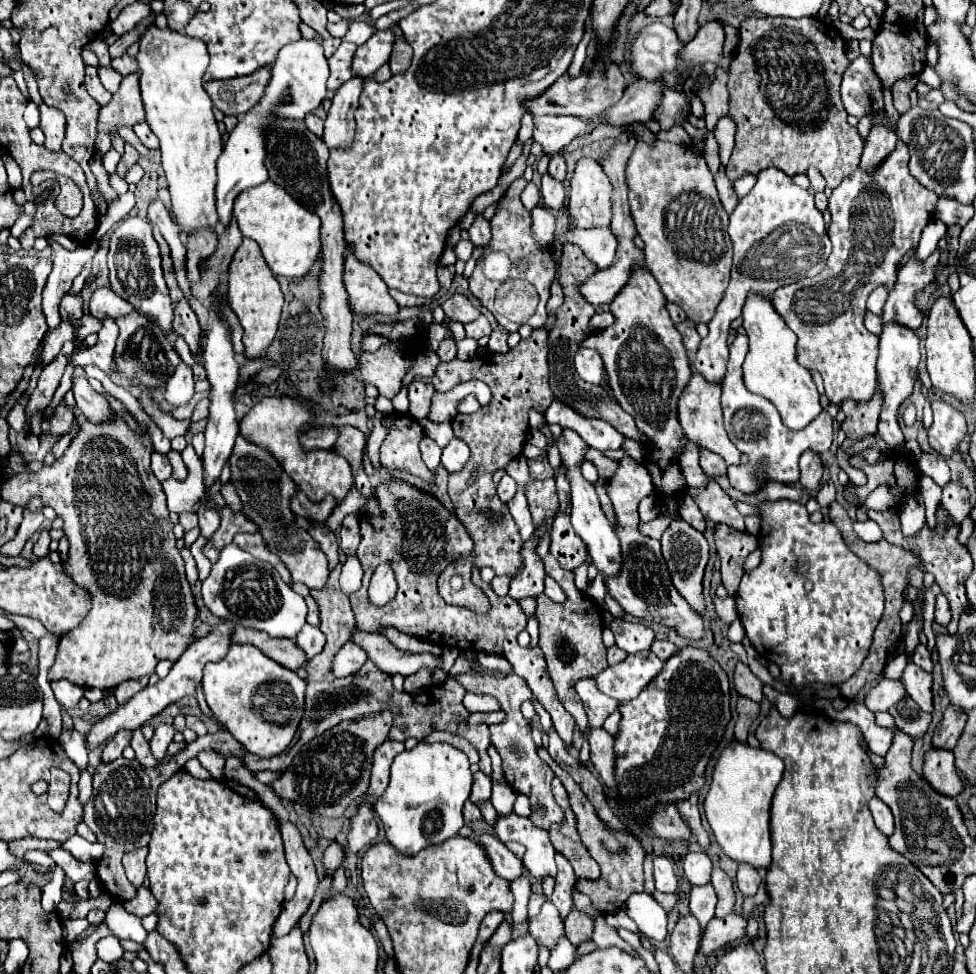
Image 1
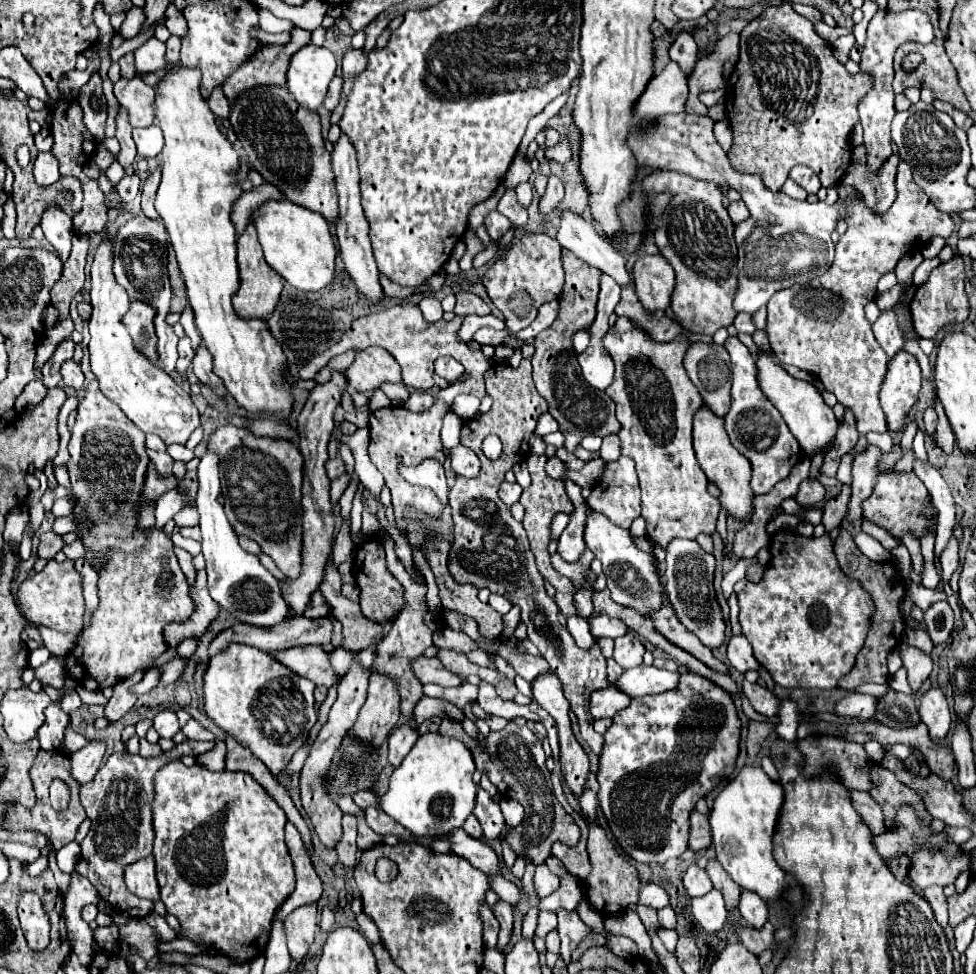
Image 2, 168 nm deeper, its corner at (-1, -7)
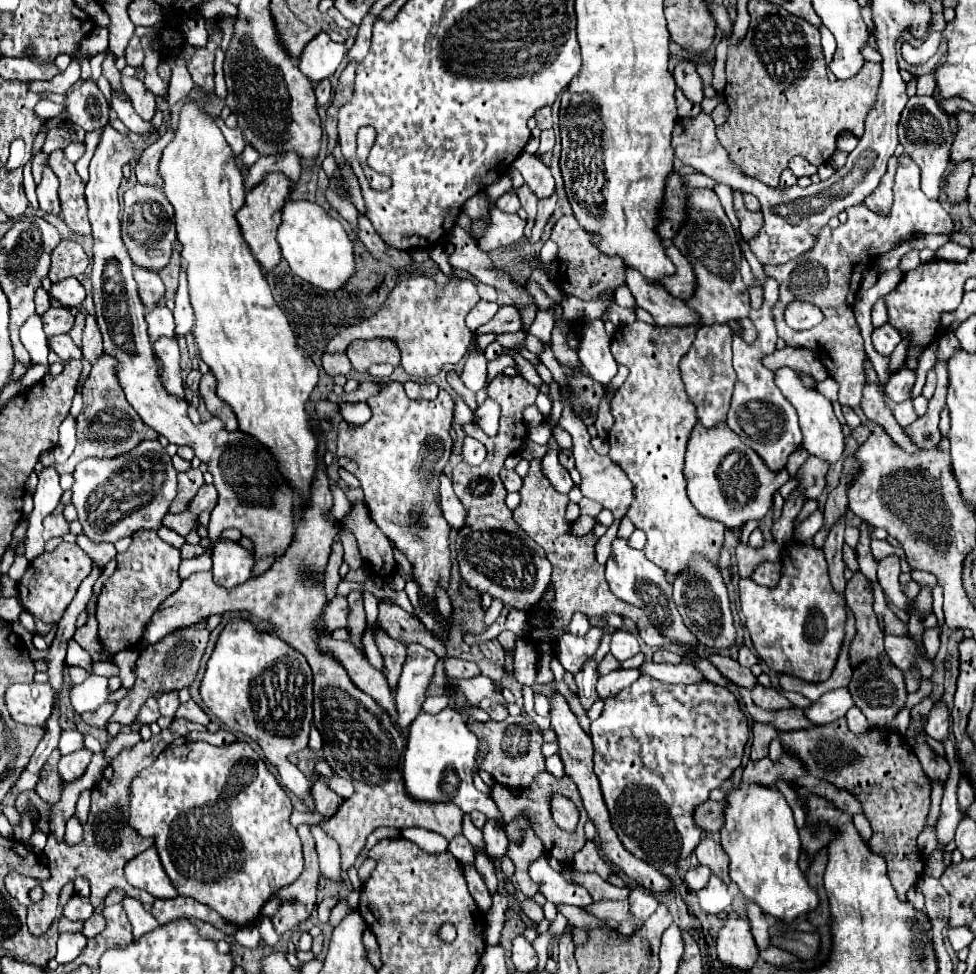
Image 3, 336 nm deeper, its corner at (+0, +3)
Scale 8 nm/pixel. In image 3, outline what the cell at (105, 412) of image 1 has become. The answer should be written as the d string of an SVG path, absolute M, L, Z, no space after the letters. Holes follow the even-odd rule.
M56 335L52 341L50 341L50 349L66 363L70 359L80 359L82 357L82 351L74 345L74 341L70 339L70 335Z

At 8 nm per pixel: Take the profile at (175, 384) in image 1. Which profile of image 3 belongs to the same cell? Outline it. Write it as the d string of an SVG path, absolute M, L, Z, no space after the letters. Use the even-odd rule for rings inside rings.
M180 273L180 285L176 291L176 309L174 309L174 319L176 319L176 337L188 337L192 335L194 327L194 311L188 299L188 281L186 273Z

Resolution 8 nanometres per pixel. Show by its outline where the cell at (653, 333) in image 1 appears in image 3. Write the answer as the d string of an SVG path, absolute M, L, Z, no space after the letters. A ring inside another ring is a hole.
M642 321L616 329L612 337L612 355L630 373L612 401L614 425L608 433L608 455L634 483L636 499L626 515L648 537L644 545L646 557L672 575L686 569L688 559L696 551L718 565L718 551L726 529L722 523L710 521L694 509L682 475L688 437L698 417L694 403L686 397L678 363L690 349L694 337L694 325L652 327Z

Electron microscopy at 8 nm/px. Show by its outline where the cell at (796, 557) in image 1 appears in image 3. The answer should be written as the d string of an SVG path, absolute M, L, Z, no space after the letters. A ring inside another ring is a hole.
M792 539L782 547L780 561L782 577L774 589L756 585L752 579L738 583L746 629L756 653L772 671L790 673L810 683L826 681L834 671L846 635L846 599L830 583L822 549Z

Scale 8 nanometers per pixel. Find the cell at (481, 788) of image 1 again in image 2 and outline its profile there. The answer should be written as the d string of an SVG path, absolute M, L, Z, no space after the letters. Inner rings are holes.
M479 789L477 793L477 805L475 805L475 815L483 825L483 835L487 841L499 839L505 831L505 819L499 809L499 805L489 797L487 791Z

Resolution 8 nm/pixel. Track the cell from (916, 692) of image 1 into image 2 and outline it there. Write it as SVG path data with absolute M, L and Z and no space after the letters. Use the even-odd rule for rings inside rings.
M933 687L929 689L919 707L921 721L929 727L931 739L945 739L951 727L951 711L947 709L947 699L941 689Z

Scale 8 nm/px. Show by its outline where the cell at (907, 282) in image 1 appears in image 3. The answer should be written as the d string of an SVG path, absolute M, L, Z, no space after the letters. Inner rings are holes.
M884 323L884 325L876 327L874 333L872 333L874 349L882 355L890 355L900 341L902 341L902 335L890 323Z

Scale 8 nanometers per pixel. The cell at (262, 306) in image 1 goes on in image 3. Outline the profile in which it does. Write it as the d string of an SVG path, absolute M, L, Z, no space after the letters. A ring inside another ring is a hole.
M270 173L258 187L254 187L246 195L244 207L236 213L236 219L238 219L240 229L242 229L242 237L246 239L252 255L256 257L256 261L260 263L260 267L264 271L272 271L282 261L280 247L276 243L276 231L278 231L278 225L280 225L282 205L286 203L290 193L292 193L290 181L282 173Z

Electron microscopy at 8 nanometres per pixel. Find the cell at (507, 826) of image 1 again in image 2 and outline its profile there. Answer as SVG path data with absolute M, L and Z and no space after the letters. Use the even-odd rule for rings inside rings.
M545 863L539 865L535 869L535 889L537 889L537 895L539 897L547 897L553 891L557 891L557 887L559 887L559 877L553 875Z

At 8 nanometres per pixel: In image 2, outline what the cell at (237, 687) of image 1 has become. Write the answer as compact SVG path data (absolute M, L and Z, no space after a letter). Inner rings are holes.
M231 643L225 651L209 659L207 671L203 675L203 707L209 719L219 729L233 735L233 739L243 747L251 749L251 753L259 757L273 775L279 775L289 765L293 753L307 741L309 731L317 721L313 689L313 681L297 675L287 665L277 661L273 655L255 651L255 647L247 647L243 643Z

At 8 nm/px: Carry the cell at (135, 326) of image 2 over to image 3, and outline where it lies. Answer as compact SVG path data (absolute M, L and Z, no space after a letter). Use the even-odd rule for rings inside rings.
M134 269L134 279L138 283L138 295L146 309L154 309L158 301L164 297L164 283L158 273Z

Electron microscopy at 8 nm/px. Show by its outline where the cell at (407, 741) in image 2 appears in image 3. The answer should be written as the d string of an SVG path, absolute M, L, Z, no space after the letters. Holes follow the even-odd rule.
M408 645L408 657L396 691L396 727L400 733L408 733L410 723L418 717L436 661L438 657L434 651L422 645Z

